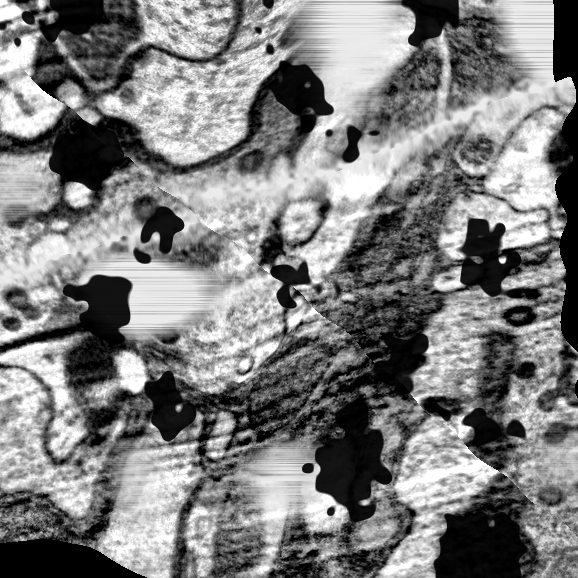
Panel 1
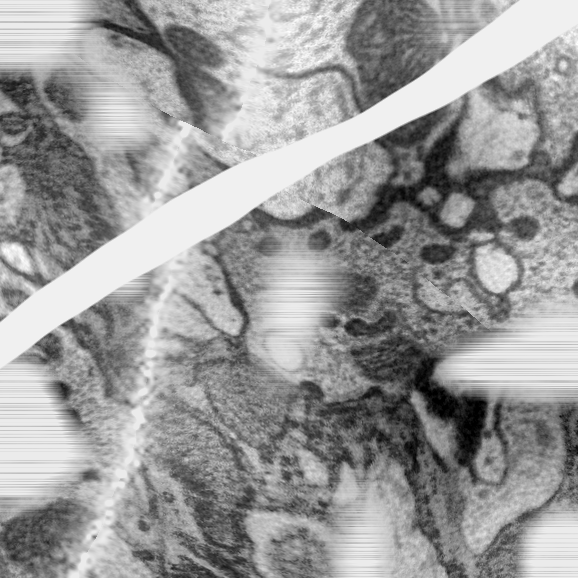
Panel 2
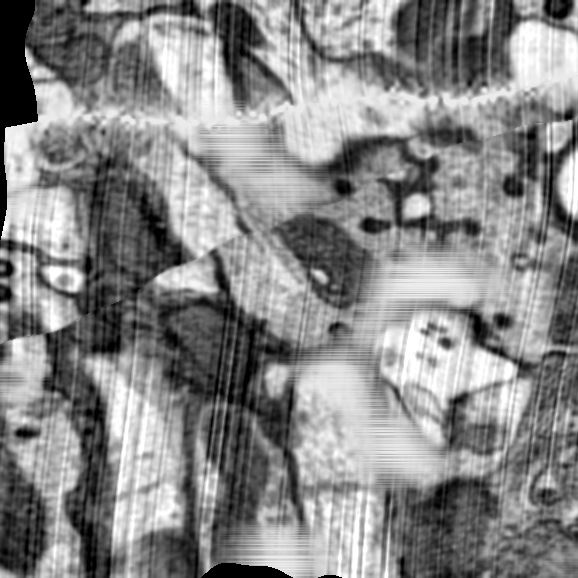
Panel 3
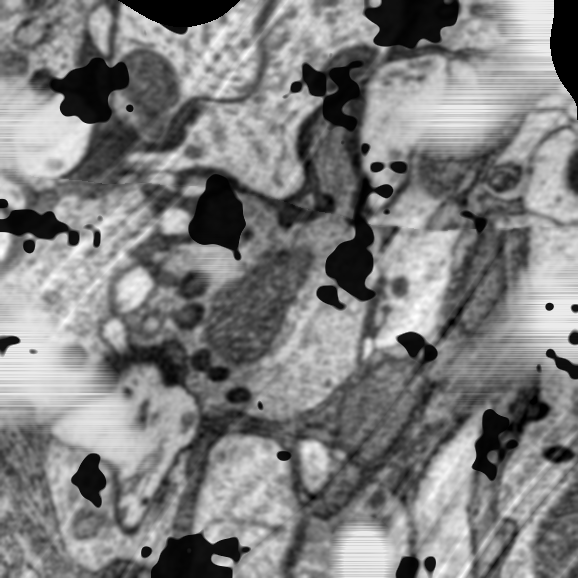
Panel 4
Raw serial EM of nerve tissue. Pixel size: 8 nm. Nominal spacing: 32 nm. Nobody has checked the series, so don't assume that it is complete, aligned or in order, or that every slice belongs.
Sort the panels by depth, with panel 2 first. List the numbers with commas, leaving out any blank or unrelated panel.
2, 1, 4, 3

